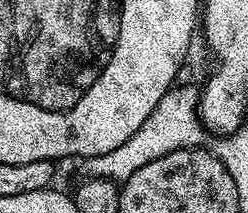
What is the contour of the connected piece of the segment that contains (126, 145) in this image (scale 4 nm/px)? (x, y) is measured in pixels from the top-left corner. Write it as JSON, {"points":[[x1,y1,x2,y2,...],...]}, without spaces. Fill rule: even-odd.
{"points":[[172,86,169,91,157,102,153,114,141,122,141,130,133,134,133,138,128,138,126,142,121,142,114,150,109,150,109,154,100,156,88,156,82,161,83,168,87,171,88,177,100,176,106,180,122,182,129,179,141,166,153,162,156,158,165,158,165,154,173,154,173,150,182,148,198,148,204,143,205,129,203,122,199,118,199,98,200,89,179,88]]}

